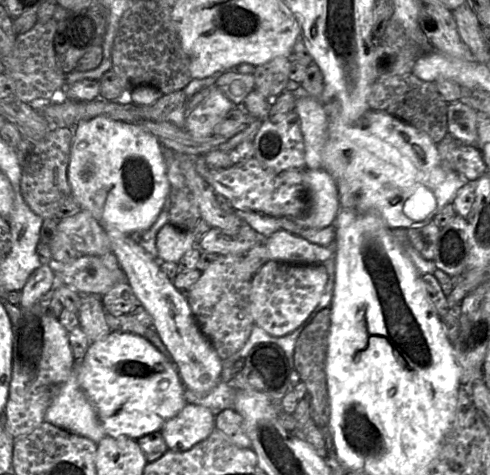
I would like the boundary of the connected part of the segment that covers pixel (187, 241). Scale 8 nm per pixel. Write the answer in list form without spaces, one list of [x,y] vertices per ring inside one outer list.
[[[168,222],[161,227],[156,240],[157,260],[178,263],[182,256],[195,247],[191,231],[177,228]]]

